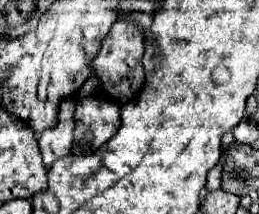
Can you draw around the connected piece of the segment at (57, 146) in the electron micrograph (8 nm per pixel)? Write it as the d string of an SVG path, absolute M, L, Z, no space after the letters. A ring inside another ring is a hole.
M72 97L64 99L58 111L58 123L38 137L40 153L44 159L44 167L50 169L58 157L70 155L72 147Z

